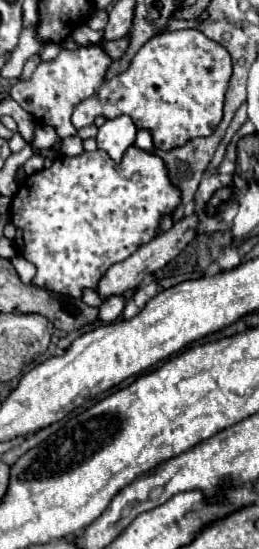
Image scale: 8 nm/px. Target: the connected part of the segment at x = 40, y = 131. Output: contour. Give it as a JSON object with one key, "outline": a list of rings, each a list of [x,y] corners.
{"outline":[[[37,126],[37,132],[35,132],[35,142],[31,142],[33,146],[37,148],[53,148],[57,144],[57,134],[51,126]]]}

